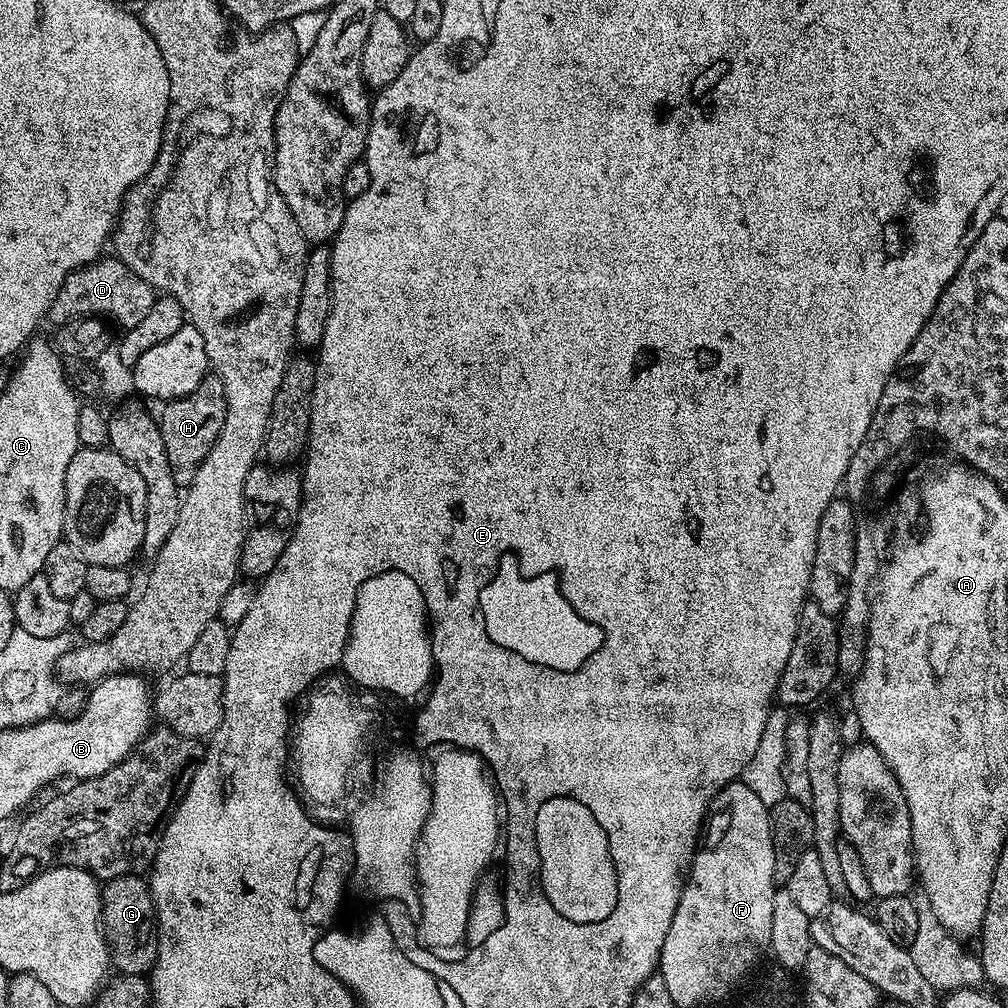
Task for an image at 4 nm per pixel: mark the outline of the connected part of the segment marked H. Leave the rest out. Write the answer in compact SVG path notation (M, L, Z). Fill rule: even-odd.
M209 374L205 376L202 382L198 382L198 390L194 390L190 395L177 400L169 400L161 408L164 409L158 412L158 423L162 434L162 442L166 442L166 458L170 458L170 470L174 474L174 482L181 486L187 486L196 477L198 466L204 461L206 454L210 454L210 450L226 422L228 403L226 402L224 384L219 376Z

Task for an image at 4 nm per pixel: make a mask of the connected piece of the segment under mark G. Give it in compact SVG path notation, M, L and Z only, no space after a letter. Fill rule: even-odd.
M143 875L119 876L103 885L102 923L115 971L125 976L151 973L158 954L156 907L149 881Z

